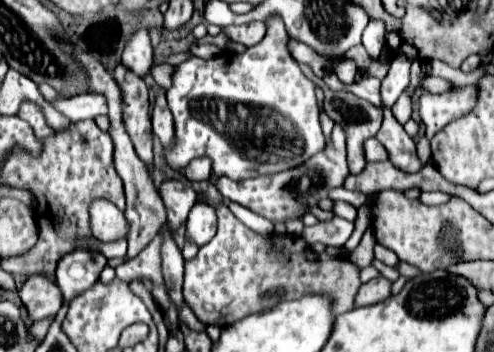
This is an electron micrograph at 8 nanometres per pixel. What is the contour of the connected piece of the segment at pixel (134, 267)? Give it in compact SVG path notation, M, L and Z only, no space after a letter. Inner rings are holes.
M156 237L150 241L132 261L126 261L124 265L116 267L116 275L122 281L134 281L138 277L146 277L154 283L154 301L160 305L162 311L168 309L168 295L164 289L164 279L160 271L160 255L158 255L160 239Z

